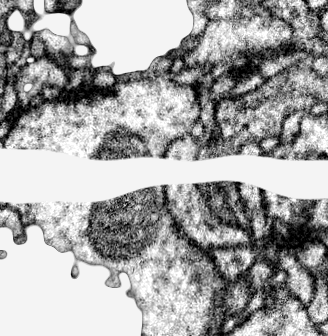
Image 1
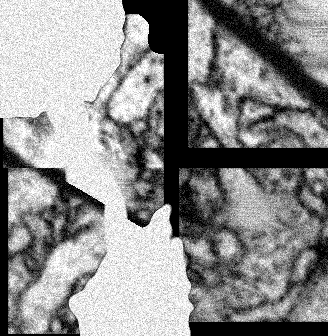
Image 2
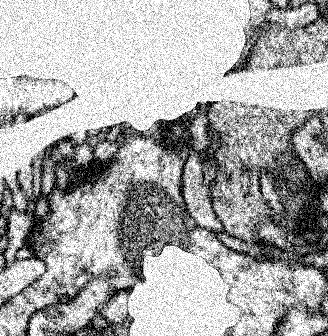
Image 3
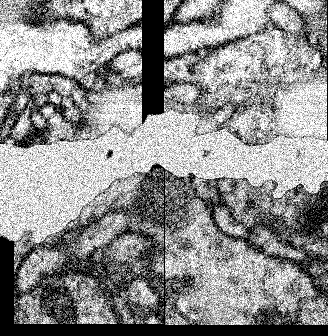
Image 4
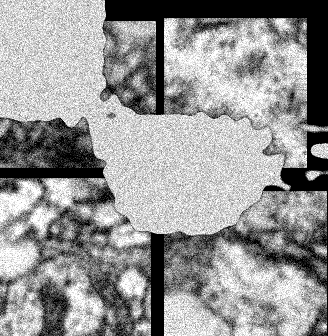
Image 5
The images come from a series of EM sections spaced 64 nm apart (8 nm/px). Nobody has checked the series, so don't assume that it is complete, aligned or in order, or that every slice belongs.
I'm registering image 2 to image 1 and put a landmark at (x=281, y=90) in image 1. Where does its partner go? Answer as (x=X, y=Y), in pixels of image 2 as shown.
(x=272, y=272)

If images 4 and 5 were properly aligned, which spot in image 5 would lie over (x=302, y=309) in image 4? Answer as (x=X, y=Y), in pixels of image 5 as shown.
(x=314, y=316)

